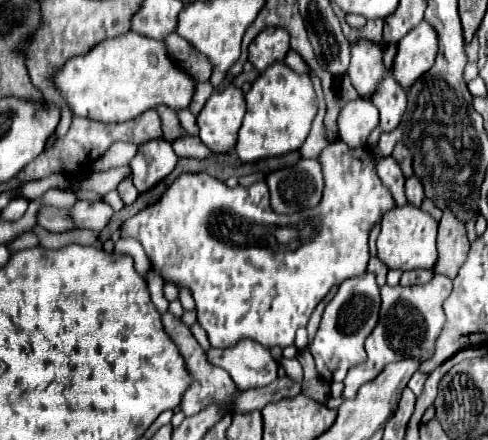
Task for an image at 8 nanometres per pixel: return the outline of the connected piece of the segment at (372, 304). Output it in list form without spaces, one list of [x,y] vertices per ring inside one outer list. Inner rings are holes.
[[[362,273],[358,277],[352,277],[350,281],[344,281],[338,287],[336,295],[330,299],[330,303],[324,309],[320,329],[310,345],[310,353],[316,361],[316,369],[326,383],[342,381],[350,365],[362,363],[366,359],[364,341],[376,327],[378,315],[380,315],[380,289],[372,273]]]

